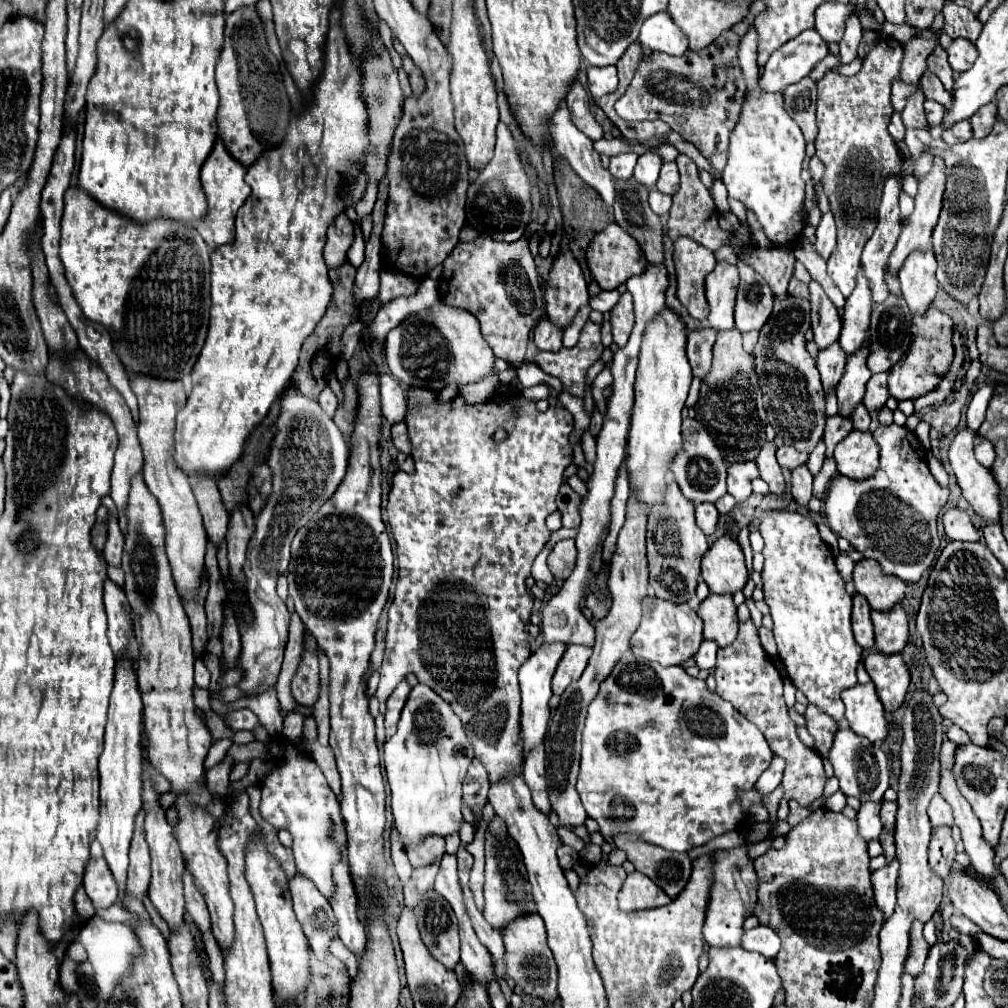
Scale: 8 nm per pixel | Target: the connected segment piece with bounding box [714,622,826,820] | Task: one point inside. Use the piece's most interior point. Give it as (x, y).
(744, 676)

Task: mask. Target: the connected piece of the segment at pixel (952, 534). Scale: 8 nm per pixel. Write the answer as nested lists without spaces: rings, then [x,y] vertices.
[[[952,508],[944,514],[944,532],[950,540],[960,540],[960,542],[978,542],[980,536],[970,520],[970,516],[964,510]]]

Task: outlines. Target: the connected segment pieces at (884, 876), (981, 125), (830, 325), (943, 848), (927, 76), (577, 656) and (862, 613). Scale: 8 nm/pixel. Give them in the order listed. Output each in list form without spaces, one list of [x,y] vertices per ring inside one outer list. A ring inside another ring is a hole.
[[[886,864],[884,868],[872,874],[872,888],[874,900],[878,910],[882,910],[884,918],[890,918],[896,904],[896,878],[898,878],[898,864]]]
[[[990,102],[990,104],[982,106],[982,108],[970,118],[974,136],[976,136],[976,138],[986,138],[986,136],[992,132],[994,122],[996,122],[996,104]]]
[[[810,280],[808,290],[810,290],[810,302],[812,302],[810,316],[812,316],[814,342],[820,348],[824,348],[824,346],[830,346],[832,342],[836,342],[840,338],[842,320],[840,320],[836,306],[832,304],[832,300],[826,296],[824,288],[818,282]]]
[[[942,826],[942,830],[932,830],[932,840],[928,848],[928,864],[936,876],[946,878],[954,866],[956,844],[952,840],[950,828]]]
[[[926,71],[920,78],[921,86],[925,97],[932,99],[949,110],[952,104],[952,94],[948,92],[939,78],[929,71]]]
[[[568,646],[564,658],[558,664],[554,680],[552,680],[554,694],[562,694],[572,682],[576,682],[580,678],[580,674],[584,672],[584,668],[588,664],[590,652],[592,650],[584,648],[584,646]]]
[[[854,594],[854,608],[852,608],[852,630],[854,638],[862,648],[874,646],[874,630],[870,620],[870,604],[862,594]]]

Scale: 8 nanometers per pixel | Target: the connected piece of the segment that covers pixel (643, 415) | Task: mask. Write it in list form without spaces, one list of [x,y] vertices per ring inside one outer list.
[[[664,306],[656,314],[642,336],[640,362],[636,370],[634,384],[634,414],[628,434],[628,474],[634,494],[648,506],[664,500],[664,486],[668,484],[670,466],[676,450],[680,450],[680,426],[682,426],[682,408],[690,390],[692,370],[686,358],[686,324],[680,314]]]

